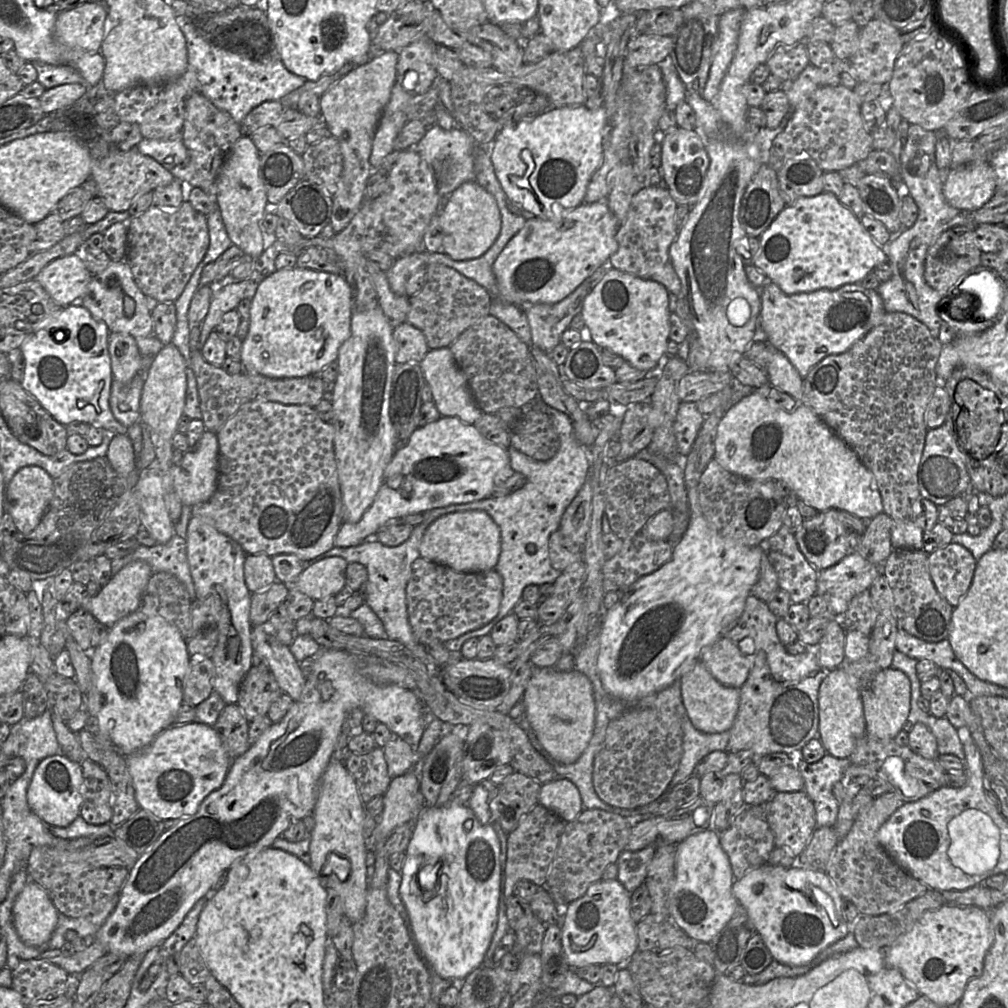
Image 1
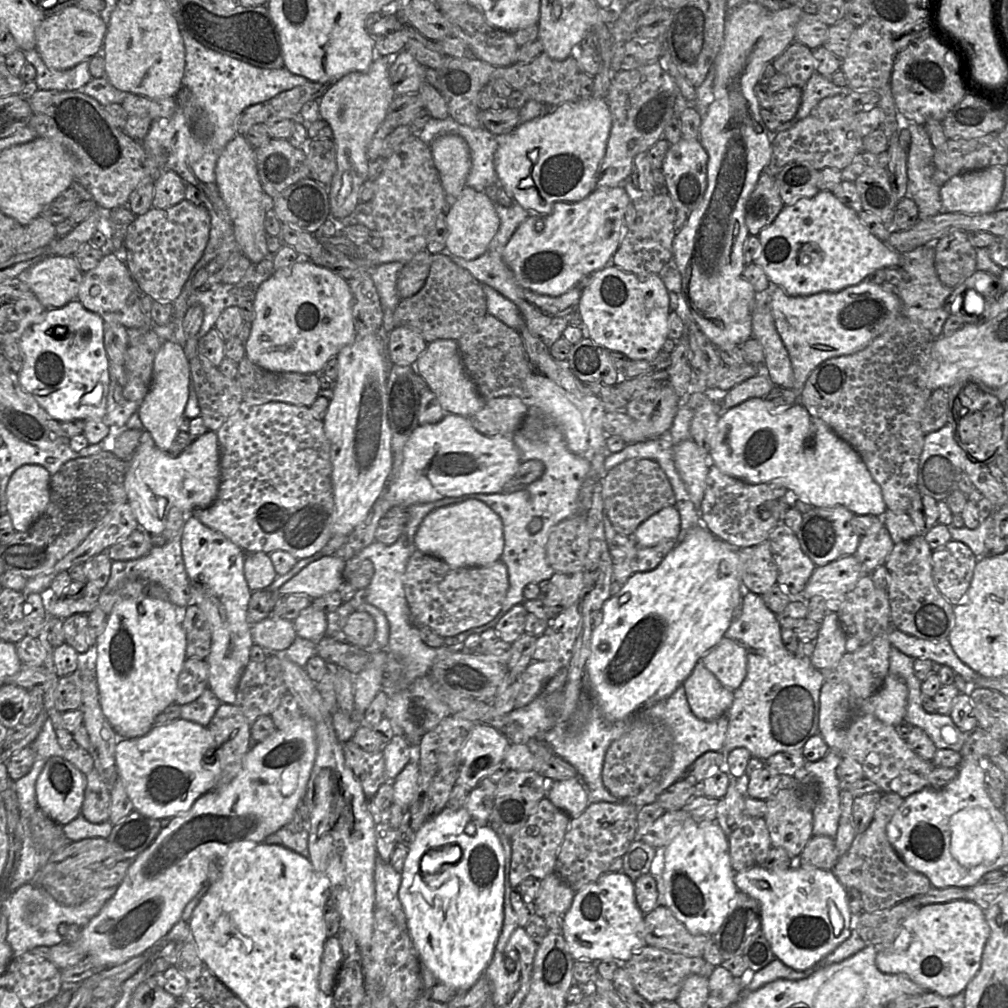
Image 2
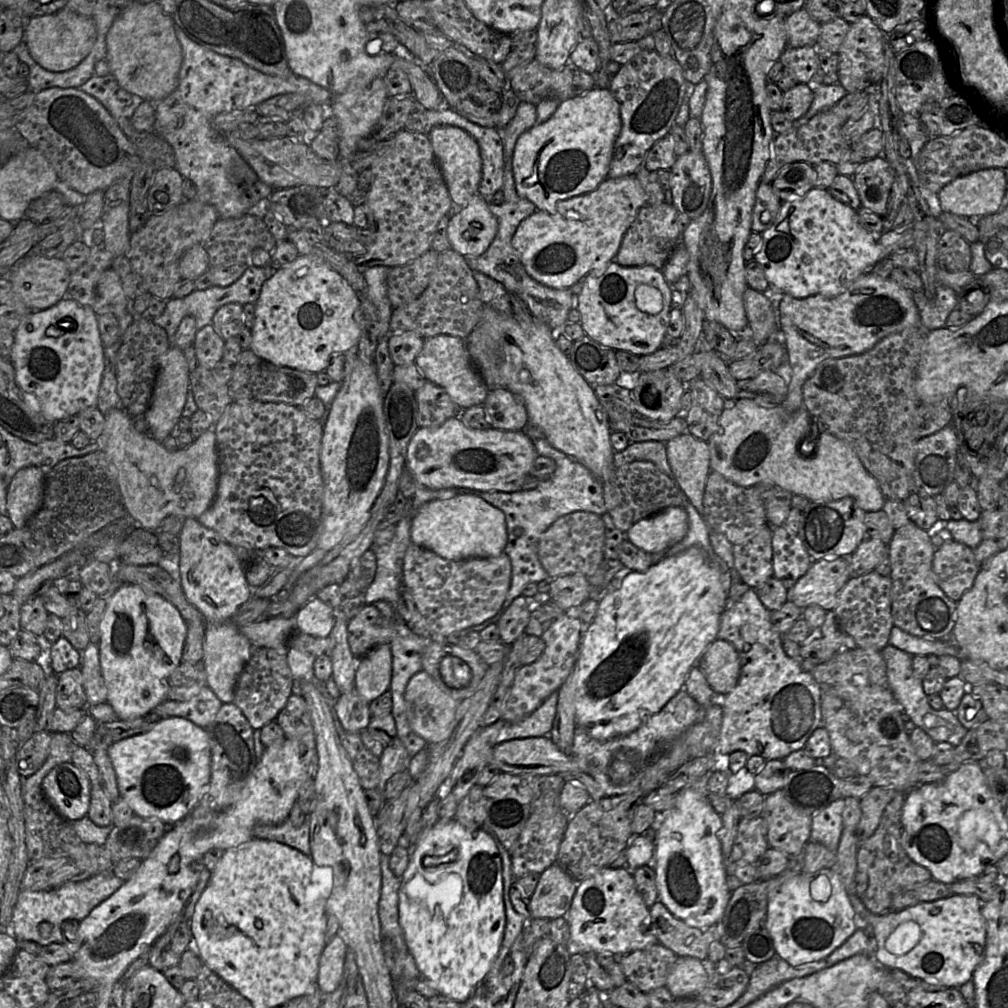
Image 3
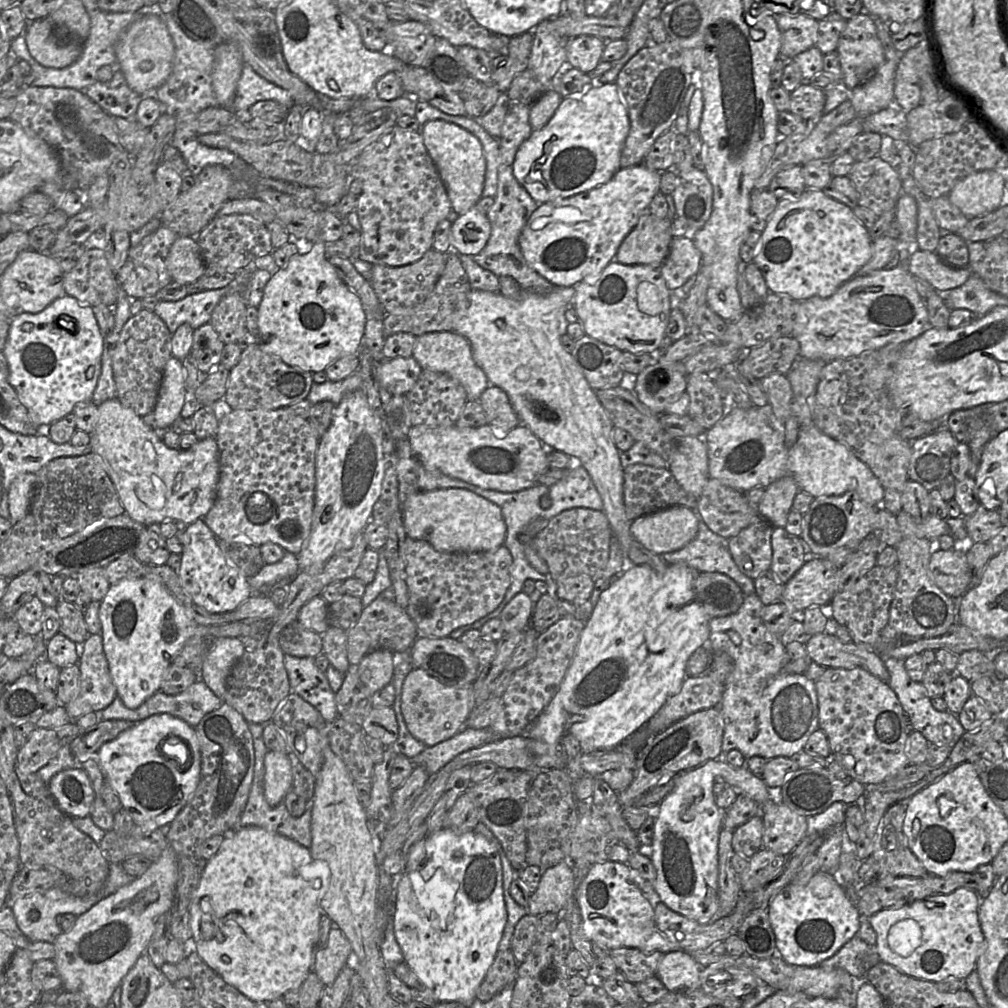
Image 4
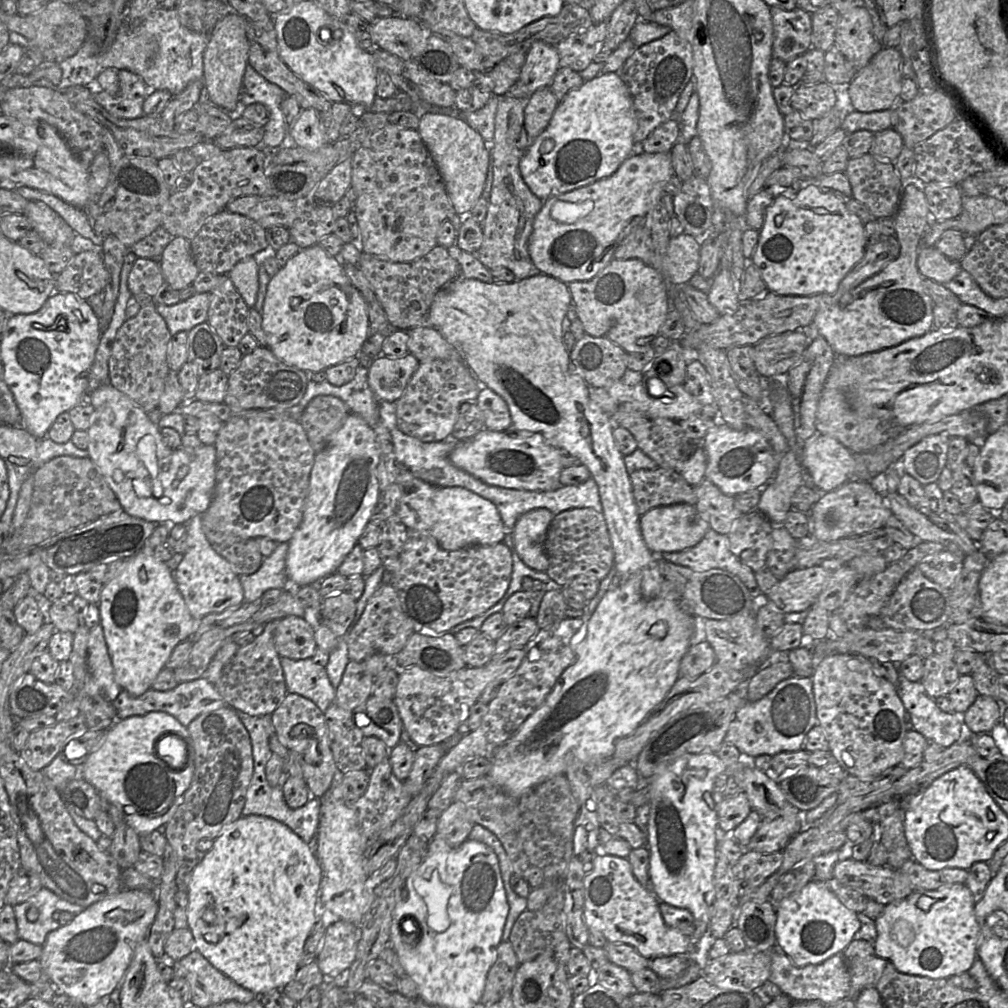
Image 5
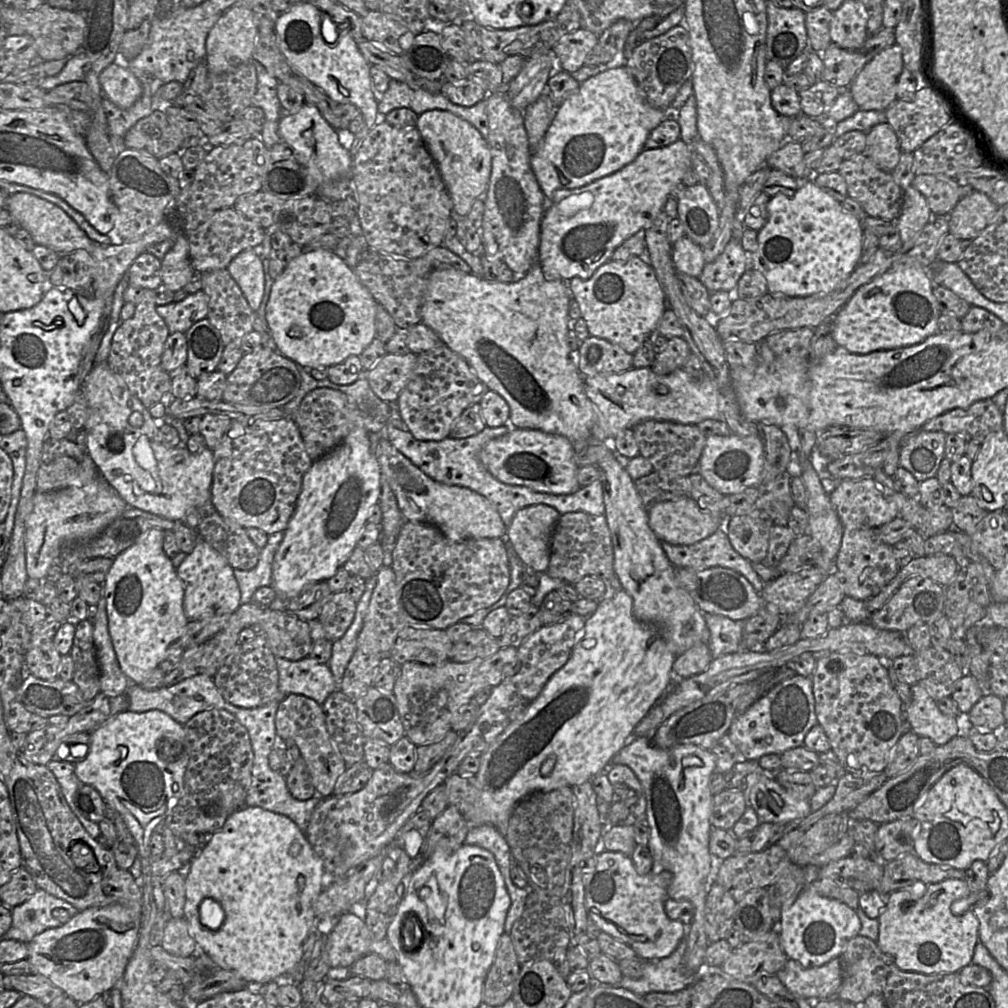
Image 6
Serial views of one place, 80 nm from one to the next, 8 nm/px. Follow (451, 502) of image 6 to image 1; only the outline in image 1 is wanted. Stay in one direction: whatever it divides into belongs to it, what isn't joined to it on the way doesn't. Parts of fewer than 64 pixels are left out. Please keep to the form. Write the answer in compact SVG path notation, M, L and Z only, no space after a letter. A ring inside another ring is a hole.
M480 510L455 512L439 517L425 530L419 546L421 557L464 573L494 569L500 550L500 529L486 512Z

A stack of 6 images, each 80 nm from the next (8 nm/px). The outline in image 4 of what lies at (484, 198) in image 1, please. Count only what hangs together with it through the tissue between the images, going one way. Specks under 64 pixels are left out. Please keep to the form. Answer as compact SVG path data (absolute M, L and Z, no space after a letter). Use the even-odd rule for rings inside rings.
M474 206L452 223L451 249L458 254L475 256L485 247L490 233L487 215Z

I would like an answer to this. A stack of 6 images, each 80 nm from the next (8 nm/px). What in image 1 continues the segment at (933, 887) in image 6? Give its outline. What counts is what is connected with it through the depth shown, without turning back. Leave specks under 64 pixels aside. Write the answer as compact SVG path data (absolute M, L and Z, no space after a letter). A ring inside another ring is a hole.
M943 905L926 912L913 927L885 950L885 963L899 970L921 996L950 1007L959 1003L967 985L983 972L986 955L993 943L993 927L987 911L975 906Z

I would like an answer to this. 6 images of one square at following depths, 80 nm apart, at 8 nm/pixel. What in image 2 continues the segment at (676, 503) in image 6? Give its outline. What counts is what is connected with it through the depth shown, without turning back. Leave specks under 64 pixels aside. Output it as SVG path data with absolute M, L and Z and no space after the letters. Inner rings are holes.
M668 506L643 521L631 537L637 546L651 547L664 540L676 540L679 532L679 512L675 506Z

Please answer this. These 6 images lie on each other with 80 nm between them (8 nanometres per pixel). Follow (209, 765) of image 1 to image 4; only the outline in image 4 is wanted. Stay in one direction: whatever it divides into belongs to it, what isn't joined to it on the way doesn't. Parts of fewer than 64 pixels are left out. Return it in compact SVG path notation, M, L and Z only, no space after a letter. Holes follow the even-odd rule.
M155 714L134 723L114 740L103 744L94 759L97 760L105 781L117 793L123 808L143 830L170 825L191 799L200 781L201 748L196 731L171 714ZM170 737L179 738L189 748L190 759L182 768L161 752L162 743Z

